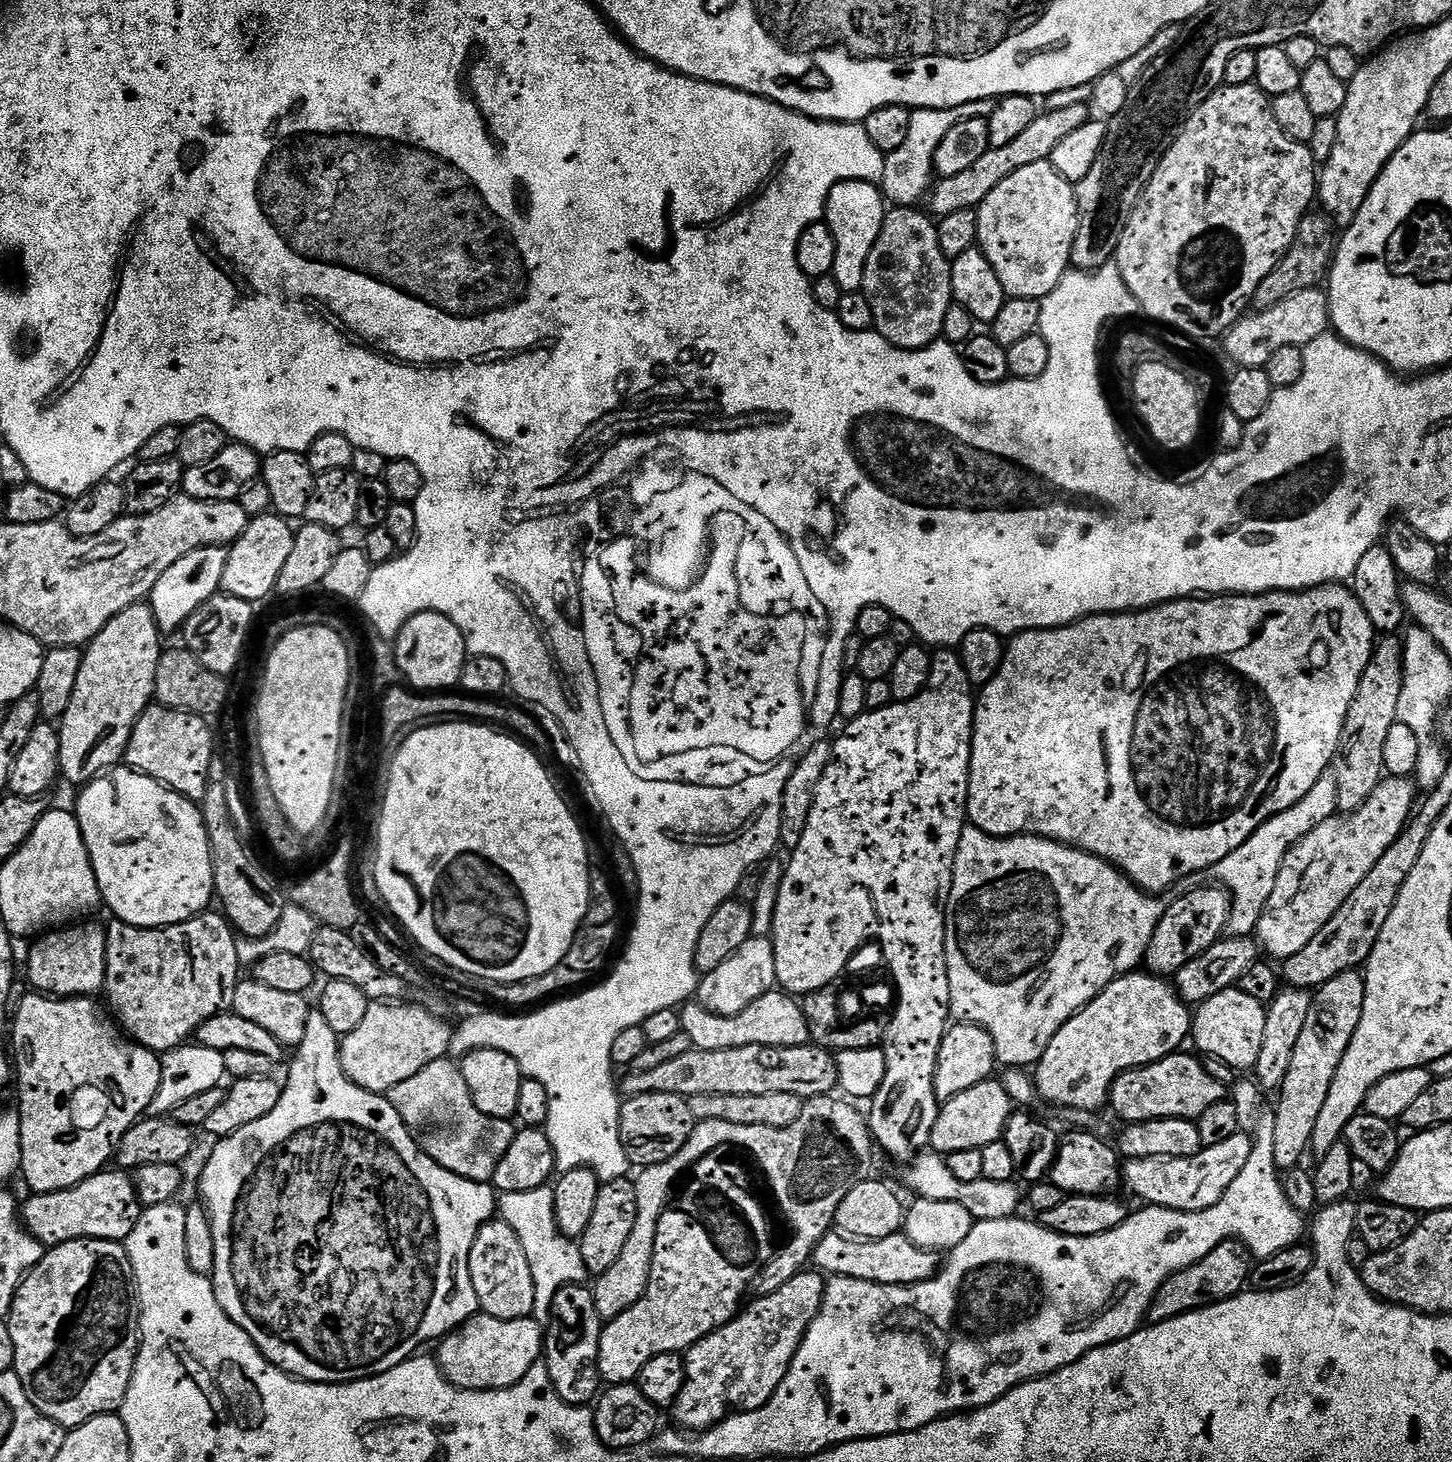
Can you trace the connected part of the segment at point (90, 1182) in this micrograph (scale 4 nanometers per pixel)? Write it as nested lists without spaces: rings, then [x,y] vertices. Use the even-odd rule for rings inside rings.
[[[105,1170],[102,1172],[96,1172],[90,1178],[86,1178],[82,1182],[78,1182],[78,1186],[70,1186],[66,1190],[58,1190],[57,1192],[38,1192],[29,1195],[29,1200],[26,1199],[22,1204],[22,1219],[24,1222],[24,1227],[27,1228],[29,1234],[38,1241],[39,1244],[45,1246],[51,1246],[54,1244],[61,1244],[62,1242],[70,1242],[71,1240],[119,1240],[121,1242],[127,1241],[128,1236],[134,1230],[134,1226],[138,1222],[142,1211],[142,1205],[138,1194],[136,1193],[136,1182],[135,1179],[127,1171],[115,1170],[116,1172],[111,1172],[111,1170]]]

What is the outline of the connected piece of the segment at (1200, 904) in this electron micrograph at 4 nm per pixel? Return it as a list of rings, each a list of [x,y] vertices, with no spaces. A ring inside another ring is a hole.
[[[1196,888],[1185,896],[1177,898],[1164,909],[1164,916],[1154,930],[1154,938],[1150,938],[1150,946],[1144,955],[1143,967],[1153,976],[1172,978],[1190,958],[1198,958],[1202,950],[1206,950],[1225,935],[1228,915],[1232,909],[1232,901],[1225,889]]]

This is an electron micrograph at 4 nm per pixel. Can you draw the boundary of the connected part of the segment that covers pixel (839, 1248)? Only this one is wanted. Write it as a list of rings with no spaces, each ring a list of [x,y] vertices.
[[[829,1230],[812,1251],[811,1263],[829,1277],[845,1276],[875,1284],[911,1286],[923,1280],[931,1280],[942,1267],[942,1256],[939,1251],[919,1248],[903,1231],[890,1234],[890,1238],[857,1240],[839,1231]]]

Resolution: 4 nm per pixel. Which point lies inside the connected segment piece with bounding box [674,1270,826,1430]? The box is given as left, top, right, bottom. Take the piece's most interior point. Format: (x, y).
(737, 1367)

